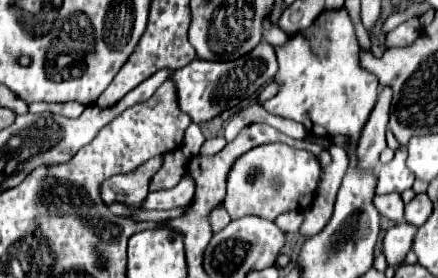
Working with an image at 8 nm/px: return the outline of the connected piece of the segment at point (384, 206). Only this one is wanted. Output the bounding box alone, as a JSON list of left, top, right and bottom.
[375,191,403,221]

